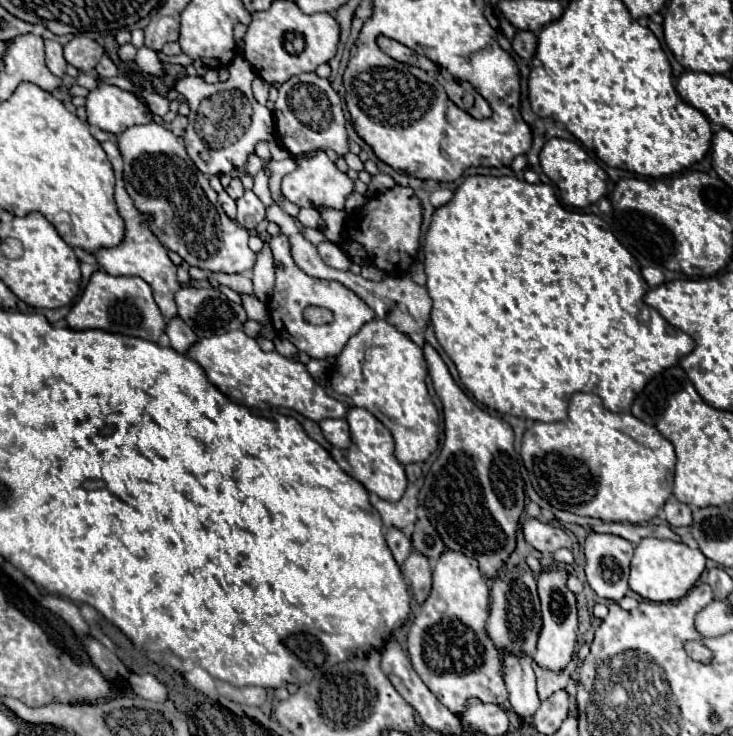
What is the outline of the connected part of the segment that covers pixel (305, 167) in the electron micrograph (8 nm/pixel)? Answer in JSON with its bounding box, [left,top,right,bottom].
[282,151,354,209]

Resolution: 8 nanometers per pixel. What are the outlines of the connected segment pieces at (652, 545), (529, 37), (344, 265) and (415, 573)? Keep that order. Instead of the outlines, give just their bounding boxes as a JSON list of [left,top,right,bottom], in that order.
[[630,539,706,601],[512,31,538,61],[318,241,350,271],[402,551,432,603]]

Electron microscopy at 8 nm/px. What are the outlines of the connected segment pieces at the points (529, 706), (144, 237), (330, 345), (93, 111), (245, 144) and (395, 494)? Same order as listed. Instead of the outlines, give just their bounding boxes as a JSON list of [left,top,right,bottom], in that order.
[[504,657,540,719],[92,141,182,319],[268,233,374,359],[86,77,150,135],[174,53,274,175],[346,407,408,501]]

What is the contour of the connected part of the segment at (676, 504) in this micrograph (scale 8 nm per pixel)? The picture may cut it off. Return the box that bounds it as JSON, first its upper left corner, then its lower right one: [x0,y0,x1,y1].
[664,499,692,527]

